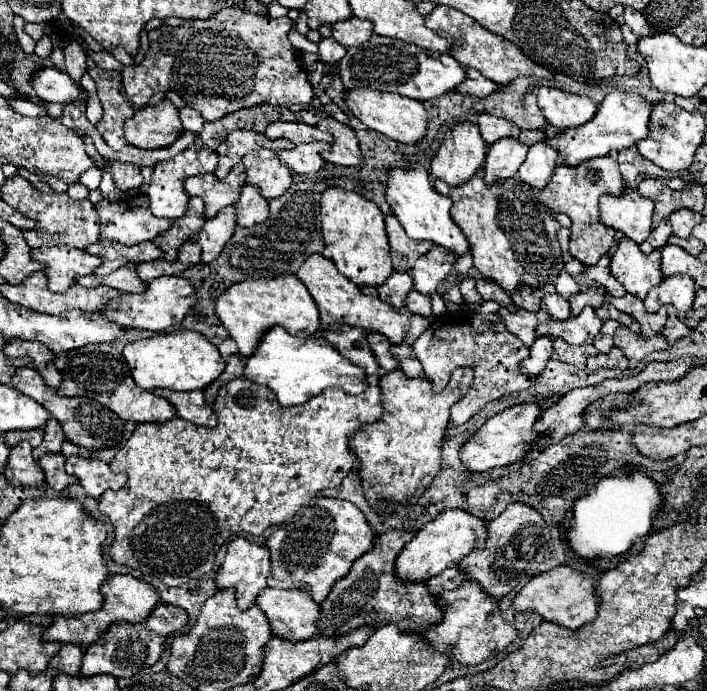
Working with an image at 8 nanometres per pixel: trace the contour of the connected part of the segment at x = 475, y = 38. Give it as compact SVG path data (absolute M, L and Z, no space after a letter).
M438 5L438 7L434 7L434 11L430 15L426 15L424 21L426 21L428 29L432 29L432 31L444 31L444 33L448 33L448 35L454 37L454 45L450 47L450 55L460 65L478 69L484 77L496 81L498 85L506 85L506 83L514 81L516 77L528 77L528 75L536 75L536 77L542 77L542 79L550 77L548 69L536 65L534 61L530 61L528 57L524 57L524 53L514 43L510 43L504 37L498 37L498 35L490 33L482 25L476 25L476 21L472 21L472 17L460 13L458 9Z

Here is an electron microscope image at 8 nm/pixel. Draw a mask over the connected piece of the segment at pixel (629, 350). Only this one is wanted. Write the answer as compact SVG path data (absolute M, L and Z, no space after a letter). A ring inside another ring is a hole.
M620 325L614 333L614 345L620 347L624 351L624 355L630 361L630 369L634 369L646 355L650 355L652 351L660 351L660 349L668 349L668 341L662 333L646 339L640 333L630 331L628 327Z

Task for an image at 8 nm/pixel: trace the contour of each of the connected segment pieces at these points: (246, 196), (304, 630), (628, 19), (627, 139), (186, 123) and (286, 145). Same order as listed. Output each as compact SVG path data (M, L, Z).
M252 185L242 187L240 197L234 203L234 209L236 209L236 223L240 227L258 225L268 217L268 201L260 197L260 191L252 189Z
M266 587L256 599L256 605L268 615L274 635L304 641L318 633L316 621L320 619L320 605L308 589Z
M624 7L624 23L626 23L626 25L632 29L632 33L638 35L638 37L650 35L650 27L648 27L646 19L642 17L640 11L636 11L636 9L632 9L632 7Z
M612 91L604 97L600 109L596 111L594 119L580 125L580 127L572 127L566 129L560 137L550 137L546 139L548 145L552 145L554 149L558 149L560 157L564 159L564 163L568 165L578 165L586 159L594 159L594 157L604 157L604 155L612 155L618 153L622 149L628 149L632 145L636 145L640 139L650 135L650 115L652 115L652 107L654 103L646 101L644 97L636 95L636 93L622 93L622 91Z
M184 107L180 109L180 121L182 121L182 127L184 129L190 129L194 133L200 133L202 125L204 125L204 119L200 117L198 111L194 111L192 107Z
M232 131L216 149L218 153L218 167L214 171L214 175L218 179L226 177L230 173L230 169L240 163L240 159L250 153L250 151L256 151L256 149L262 149L262 147L268 147L268 149L274 149L274 151L284 151L284 149L292 149L292 141L288 139L276 139L276 141L270 141L266 139L262 133L252 133L252 131Z

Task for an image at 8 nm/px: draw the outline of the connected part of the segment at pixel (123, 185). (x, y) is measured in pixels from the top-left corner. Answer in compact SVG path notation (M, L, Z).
M112 161L112 173L114 173L114 183L118 189L140 189L144 179L140 173L140 167L122 163L122 161Z

